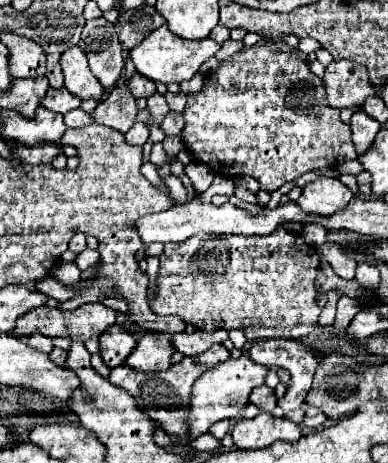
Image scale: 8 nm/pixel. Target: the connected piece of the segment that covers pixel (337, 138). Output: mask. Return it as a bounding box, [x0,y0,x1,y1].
[180,47,356,191]

